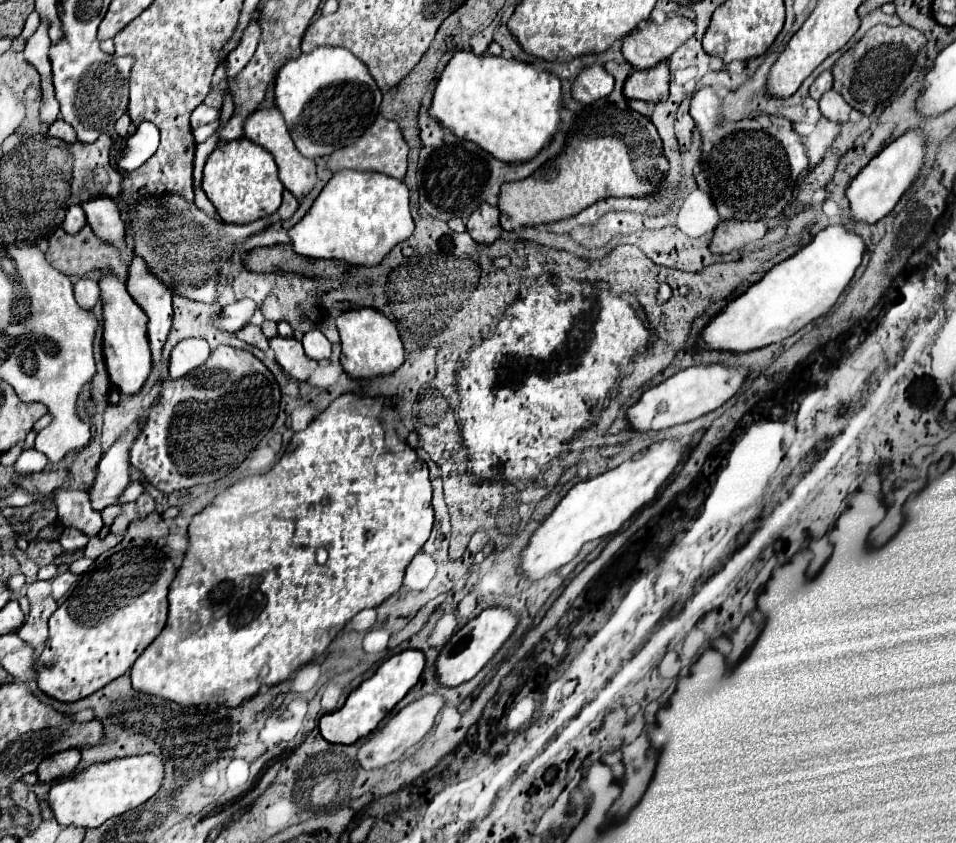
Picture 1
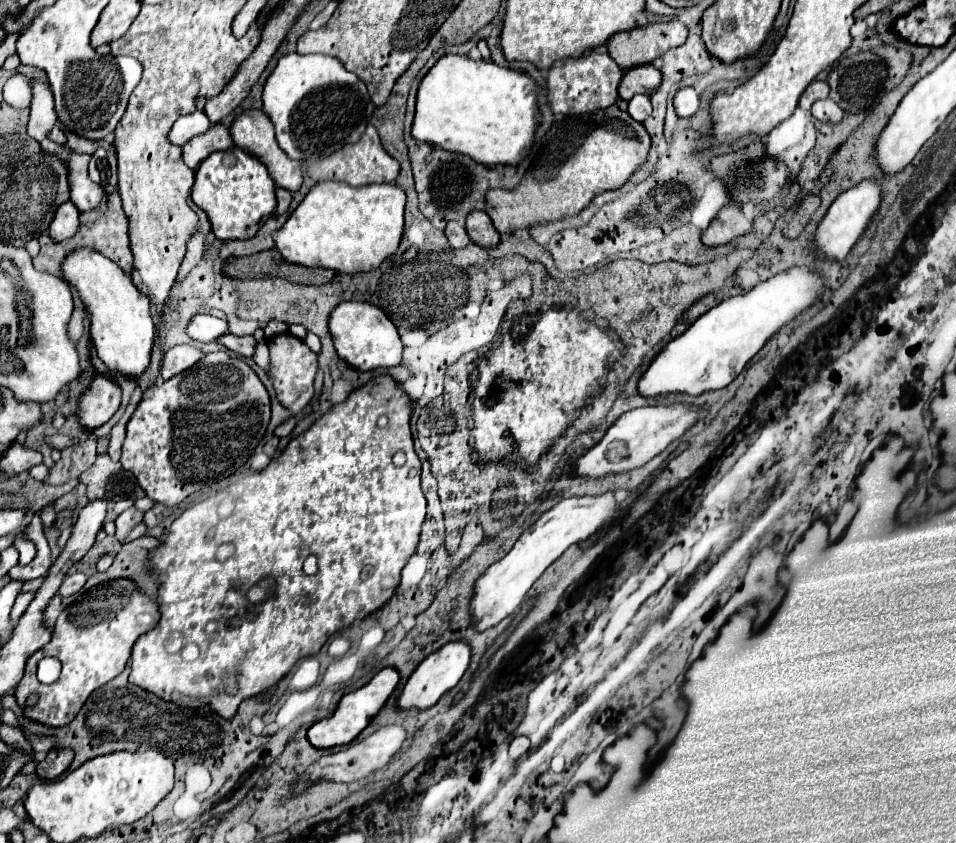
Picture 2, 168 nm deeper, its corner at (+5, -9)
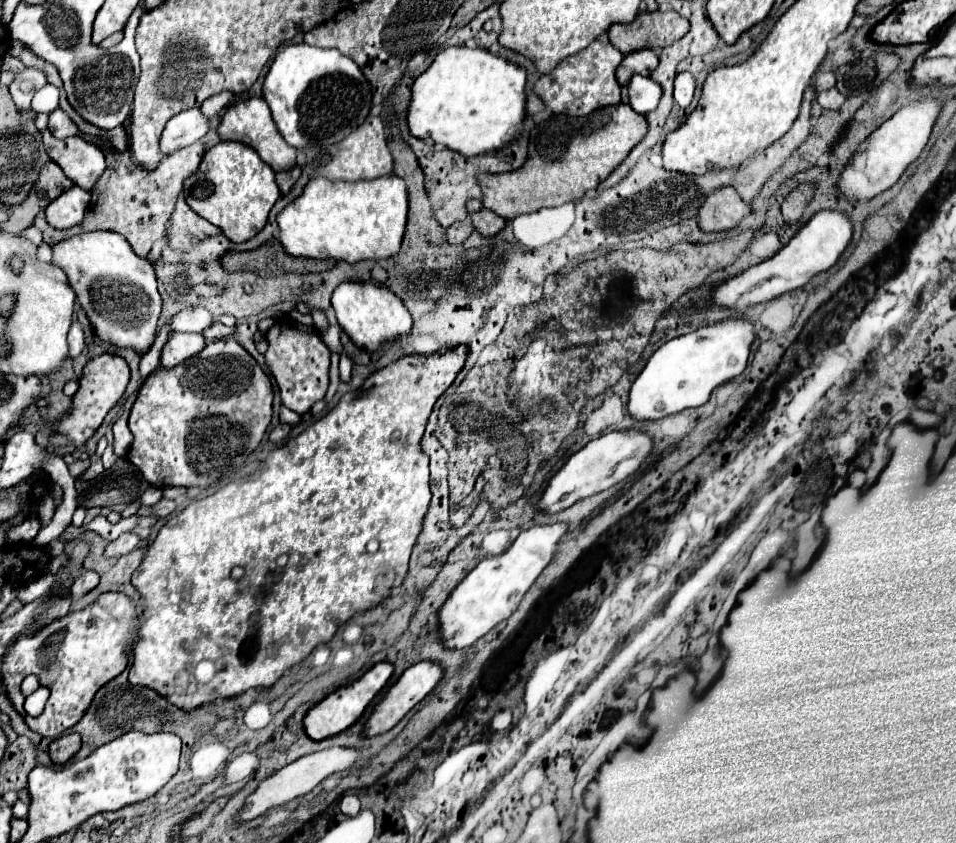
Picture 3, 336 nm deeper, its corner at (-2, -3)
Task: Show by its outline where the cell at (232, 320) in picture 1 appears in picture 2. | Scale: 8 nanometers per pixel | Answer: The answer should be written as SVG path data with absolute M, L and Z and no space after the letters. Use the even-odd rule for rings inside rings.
M198 314L188 324L188 336L198 342L214 342L228 332L228 322L210 314Z

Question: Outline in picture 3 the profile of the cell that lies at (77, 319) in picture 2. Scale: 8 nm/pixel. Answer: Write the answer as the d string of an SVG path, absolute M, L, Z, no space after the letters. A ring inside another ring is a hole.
M73 322L71 330L69 330L69 356L75 358L75 356L79 356L81 350L83 350L83 330L81 330L79 322Z

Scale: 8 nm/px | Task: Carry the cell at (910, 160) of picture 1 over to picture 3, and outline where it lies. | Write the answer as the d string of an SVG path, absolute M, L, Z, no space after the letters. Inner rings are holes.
M839 210L819 212L773 258L767 258L761 264L755 264L755 266L743 270L741 274L727 278L721 284L717 284L711 290L707 304L733 308L737 314L743 314L751 306L775 300L781 294L787 294L795 288L801 288L815 274L829 270L837 262L837 258L841 256L841 252L849 244L851 234L853 234L851 220L845 212L839 212Z

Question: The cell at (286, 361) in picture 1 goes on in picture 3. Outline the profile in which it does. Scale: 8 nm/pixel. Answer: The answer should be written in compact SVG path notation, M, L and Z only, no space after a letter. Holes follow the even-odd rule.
M289 318L277 320L265 334L265 340L269 344L265 352L265 364L279 386L283 406L297 414L305 414L317 400L323 400L327 394L331 366L329 348L323 344L319 330Z

